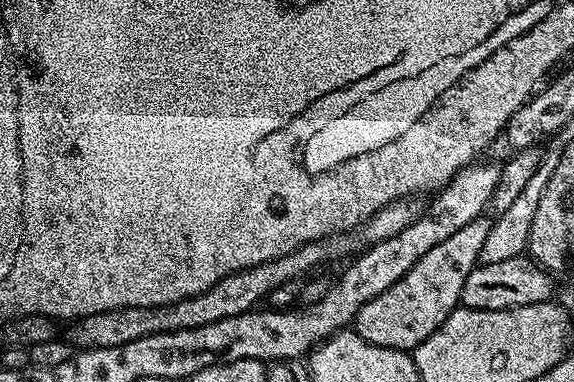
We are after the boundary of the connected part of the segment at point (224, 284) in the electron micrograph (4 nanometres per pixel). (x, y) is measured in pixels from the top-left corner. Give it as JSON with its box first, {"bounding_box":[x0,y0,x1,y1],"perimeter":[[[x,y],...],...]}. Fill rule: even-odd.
{"bounding_box":[68,197,424,349],"perimeter":[[[403,197],[392,201],[388,205],[384,205],[384,209],[371,215],[361,227],[357,228],[356,234],[329,235],[323,239],[317,239],[314,243],[305,243],[300,245],[300,249],[296,249],[284,257],[273,259],[264,265],[256,265],[226,275],[220,281],[216,281],[216,285],[212,285],[207,291],[199,295],[193,295],[187,299],[159,307],[117,307],[104,313],[81,316],[77,321],[71,322],[74,324],[70,327],[70,335],[68,334],[69,342],[78,349],[119,347],[120,345],[128,345],[128,341],[148,337],[152,333],[200,329],[200,325],[212,325],[216,321],[224,321],[224,317],[236,317],[245,311],[253,311],[261,304],[258,302],[265,295],[272,294],[277,287],[282,287],[285,283],[300,278],[301,275],[304,275],[303,277],[309,276],[319,270],[317,267],[322,267],[325,263],[332,262],[333,259],[343,258],[342,260],[345,260],[351,253],[357,252],[359,250],[358,239],[362,245],[369,245],[384,241],[388,237],[396,237],[404,229],[413,225],[422,215],[424,203],[421,203],[420,200],[421,198],[418,197]]]}

